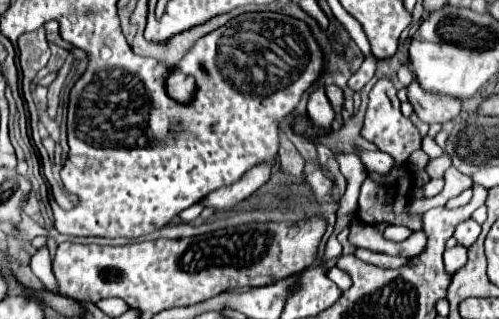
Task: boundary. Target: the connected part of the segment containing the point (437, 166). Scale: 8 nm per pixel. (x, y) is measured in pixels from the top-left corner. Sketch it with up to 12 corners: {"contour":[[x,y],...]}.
{"contour":[[447,154],[425,166],[431,178],[443,178],[451,160]]}

